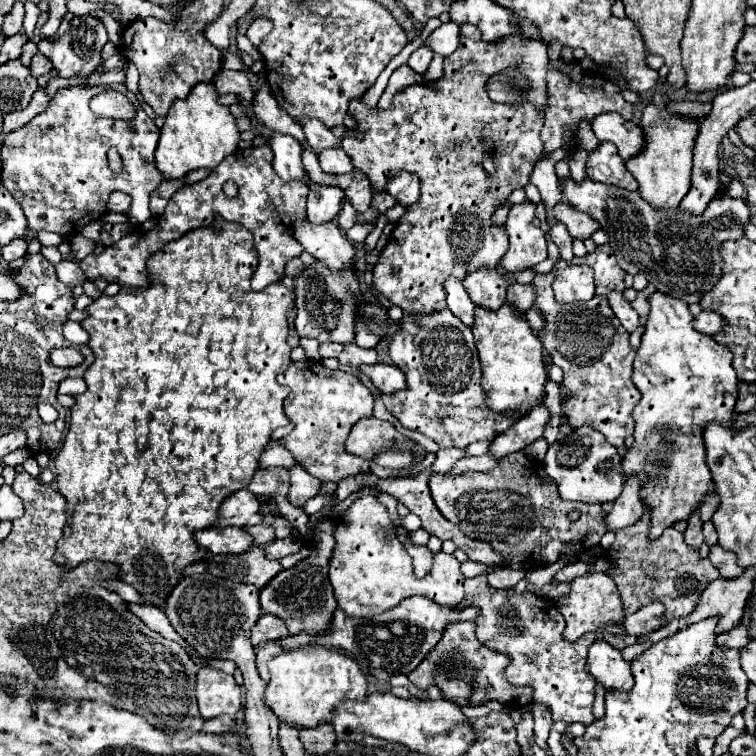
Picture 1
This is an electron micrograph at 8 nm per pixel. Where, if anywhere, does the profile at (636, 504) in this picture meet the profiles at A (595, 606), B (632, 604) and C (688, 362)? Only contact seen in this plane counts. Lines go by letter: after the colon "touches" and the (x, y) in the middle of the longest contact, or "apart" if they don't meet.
A: apart
B: touches (629, 525)
C: touches (632, 476)

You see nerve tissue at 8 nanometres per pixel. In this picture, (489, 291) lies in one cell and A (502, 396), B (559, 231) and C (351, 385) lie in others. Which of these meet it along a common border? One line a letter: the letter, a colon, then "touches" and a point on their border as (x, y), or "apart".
A: touches (491, 309)
B: apart
C: apart

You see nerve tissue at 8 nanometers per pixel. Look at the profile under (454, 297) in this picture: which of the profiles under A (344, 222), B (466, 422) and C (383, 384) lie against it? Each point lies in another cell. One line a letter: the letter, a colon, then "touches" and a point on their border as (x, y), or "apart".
A: apart
B: touches (458, 318)
C: apart

